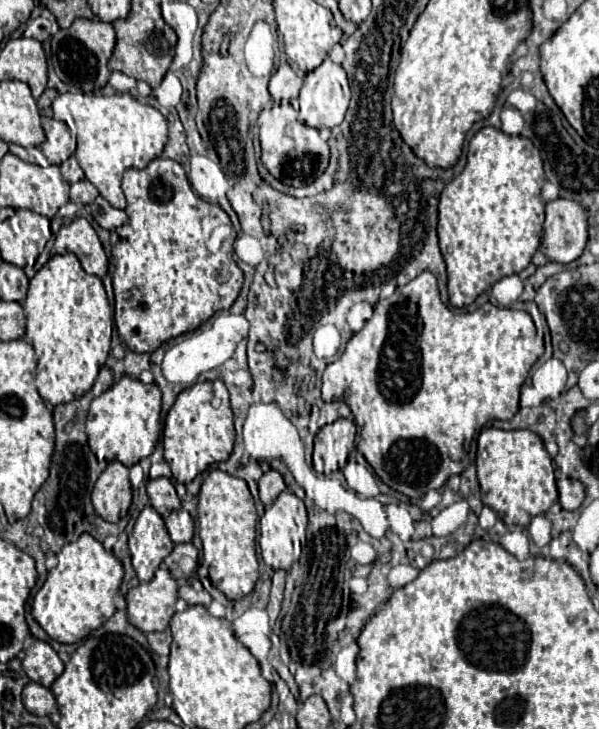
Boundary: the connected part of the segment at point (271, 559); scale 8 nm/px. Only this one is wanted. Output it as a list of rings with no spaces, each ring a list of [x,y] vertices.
[[[289,489],[283,491],[277,501],[265,509],[265,515],[259,521],[259,547],[261,547],[261,557],[267,567],[271,569],[285,569],[289,571],[293,561],[295,561],[295,547],[293,539],[301,537],[301,525],[307,523],[307,513],[305,505],[301,499],[297,499]]]

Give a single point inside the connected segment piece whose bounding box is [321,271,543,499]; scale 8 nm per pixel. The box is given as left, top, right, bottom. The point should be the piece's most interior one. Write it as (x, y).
(418, 377)

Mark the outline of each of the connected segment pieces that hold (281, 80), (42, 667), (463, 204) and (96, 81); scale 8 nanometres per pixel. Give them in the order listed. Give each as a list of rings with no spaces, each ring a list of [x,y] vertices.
[[[281,61],[281,65],[277,67],[277,71],[273,73],[273,77],[269,81],[269,93],[273,95],[275,101],[295,99],[299,95],[301,83],[303,81],[295,75],[295,71],[285,61]]]
[[[31,639],[23,657],[23,671],[33,683],[51,687],[51,683],[63,673],[63,661],[45,641]]]
[[[483,127],[471,141],[467,165],[441,193],[439,201],[439,247],[447,263],[449,275],[449,303],[453,307],[471,305],[481,293],[507,275],[521,273],[541,243],[541,229],[545,221],[545,203],[541,199],[541,185],[545,183],[543,161],[537,147],[527,137],[511,137],[499,129]]]
[[[75,19],[69,29],[61,29],[55,37],[51,37],[51,63],[53,63],[57,77],[63,83],[75,85],[75,87],[83,89],[85,93],[97,93],[109,81],[111,71],[107,69],[107,61],[113,53],[113,47],[115,47],[115,29],[111,23],[101,23],[99,19]]]

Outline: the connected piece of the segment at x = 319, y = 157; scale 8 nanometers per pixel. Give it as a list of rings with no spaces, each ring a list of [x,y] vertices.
[[[273,105],[271,109],[263,109],[257,125],[259,125],[259,139],[261,139],[261,151],[263,151],[261,161],[275,179],[279,179],[285,185],[303,187],[307,183],[313,183],[325,171],[329,163],[329,145],[319,137],[317,129],[307,127],[297,119],[297,111],[291,105]]]

